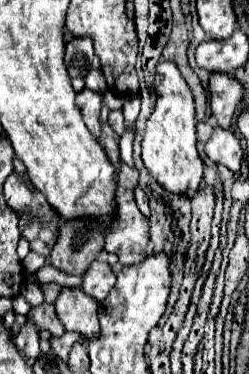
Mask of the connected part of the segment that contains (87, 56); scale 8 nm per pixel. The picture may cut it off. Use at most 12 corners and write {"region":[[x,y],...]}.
{"region":[[89,38],[65,46],[69,76],[87,76],[93,60]]}

